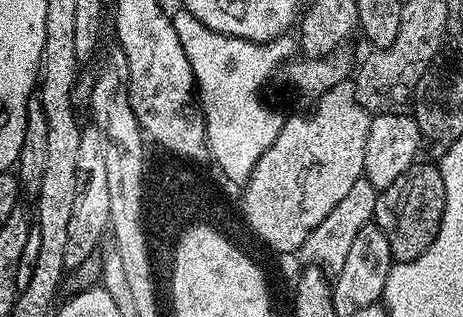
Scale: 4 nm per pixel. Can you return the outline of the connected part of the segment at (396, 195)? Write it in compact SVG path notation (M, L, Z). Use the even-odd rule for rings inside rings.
M413 162L406 172L402 172L402 176L398 176L398 180L394 180L394 184L379 191L376 196L372 216L376 226L386 232L392 260L396 264L418 260L418 256L422 256L422 252L434 244L440 231L446 208L446 184L439 165L428 162Z

